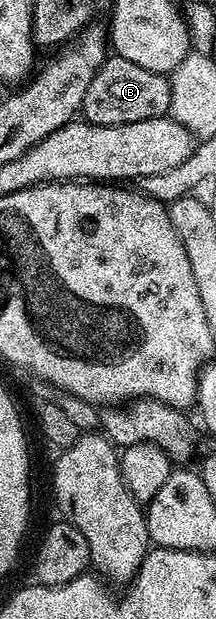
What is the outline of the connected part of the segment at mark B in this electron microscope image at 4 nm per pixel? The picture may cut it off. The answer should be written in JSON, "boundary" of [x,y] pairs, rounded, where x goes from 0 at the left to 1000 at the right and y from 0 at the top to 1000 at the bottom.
{"boundary":[[[505,90],[458,110],[458,116],[440,116],[440,129],[421,129],[421,137],[403,141],[375,184],[389,195],[444,204],[606,200],[625,194],[769,189],[787,168],[792,142],[769,121],[722,120],[681,110],[644,110],[644,103],[606,103],[606,97]]]}

